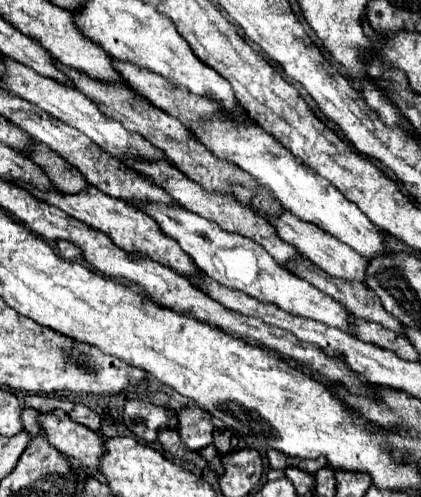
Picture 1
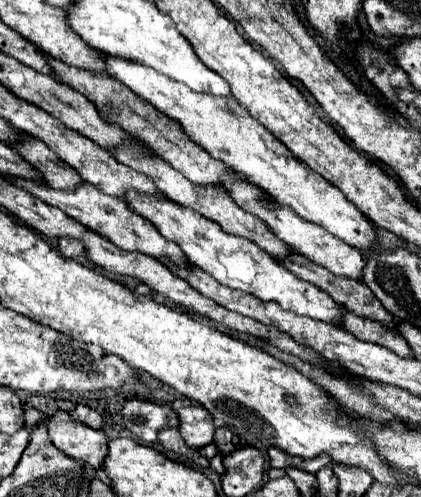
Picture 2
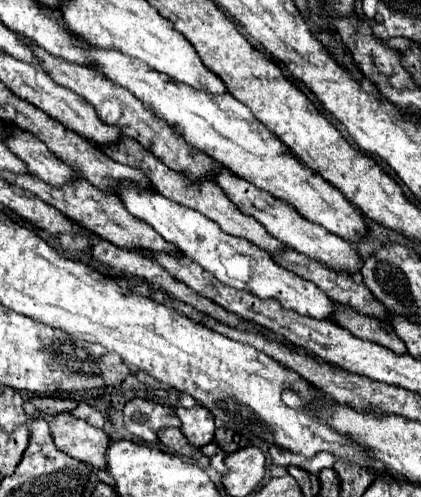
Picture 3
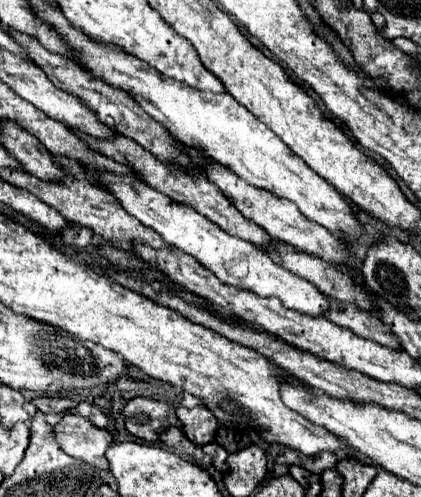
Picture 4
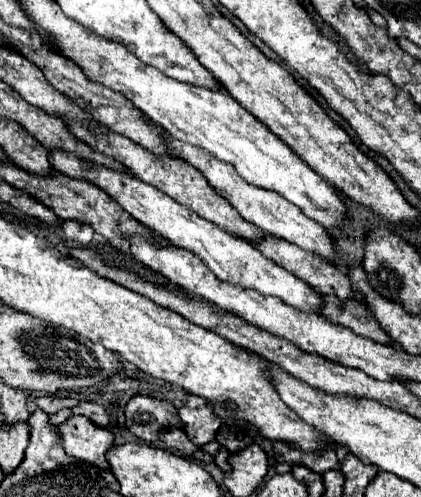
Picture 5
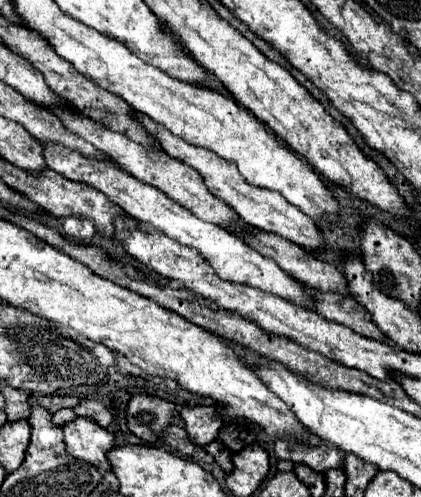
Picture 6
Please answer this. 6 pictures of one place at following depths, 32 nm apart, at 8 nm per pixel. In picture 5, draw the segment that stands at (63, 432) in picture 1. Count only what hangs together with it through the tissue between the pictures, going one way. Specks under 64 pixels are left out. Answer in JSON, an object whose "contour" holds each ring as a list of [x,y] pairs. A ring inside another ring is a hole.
{"contour":[[[72,416],[58,428],[68,456],[84,460],[100,470],[108,470],[106,450],[114,444],[114,434],[110,430],[96,426],[84,416]]]}

